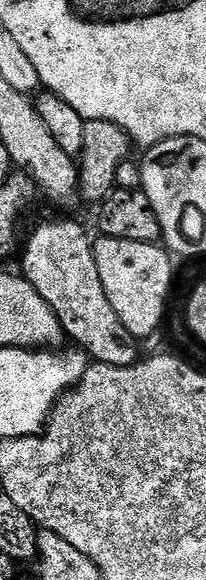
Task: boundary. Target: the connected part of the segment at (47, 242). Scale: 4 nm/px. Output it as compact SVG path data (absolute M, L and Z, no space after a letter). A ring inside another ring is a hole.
M47 221L44 225L39 225L31 234L26 234L25 244L21 249L21 257L23 253L23 269L21 268L22 276L27 278L27 282L37 291L37 295L41 295L41 299L45 299L45 303L49 303L49 307L53 307L53 311L57 315L57 319L63 325L64 334L68 338L71 337L76 346L82 352L86 353L92 362L100 365L112 365L113 367L125 367L126 365L133 365L140 360L141 353L139 353L140 342L129 331L125 331L125 323L121 323L121 319L117 319L117 311L113 311L109 299L105 299L105 287L101 287L101 275L97 275L97 259L95 258L95 247L92 238L87 238L87 233L75 221Z

